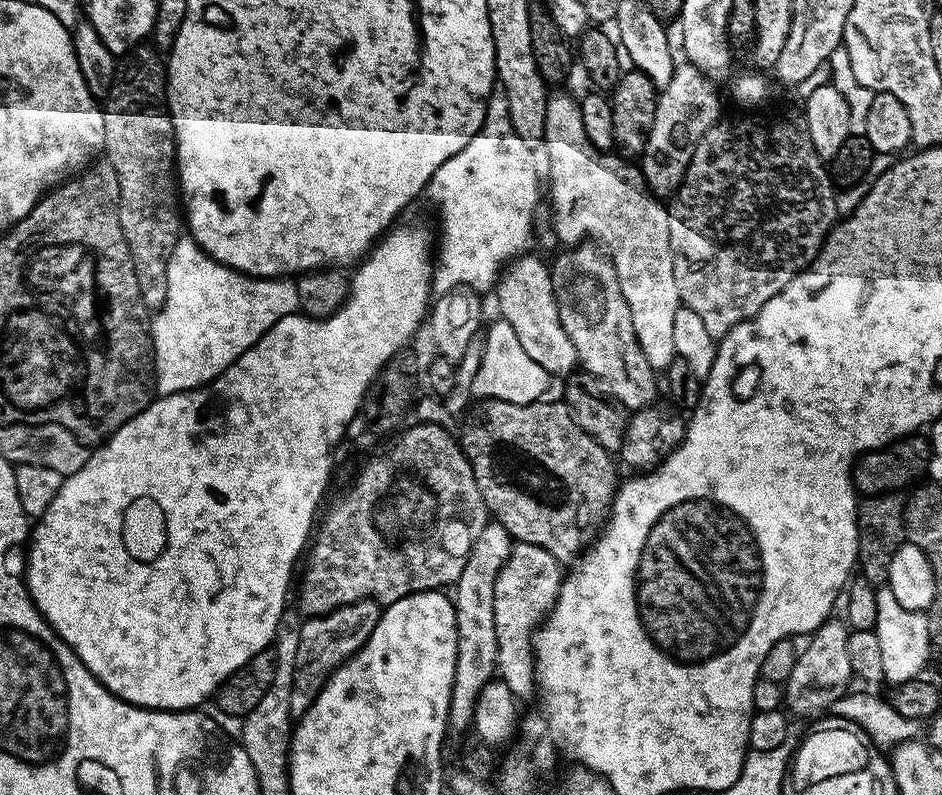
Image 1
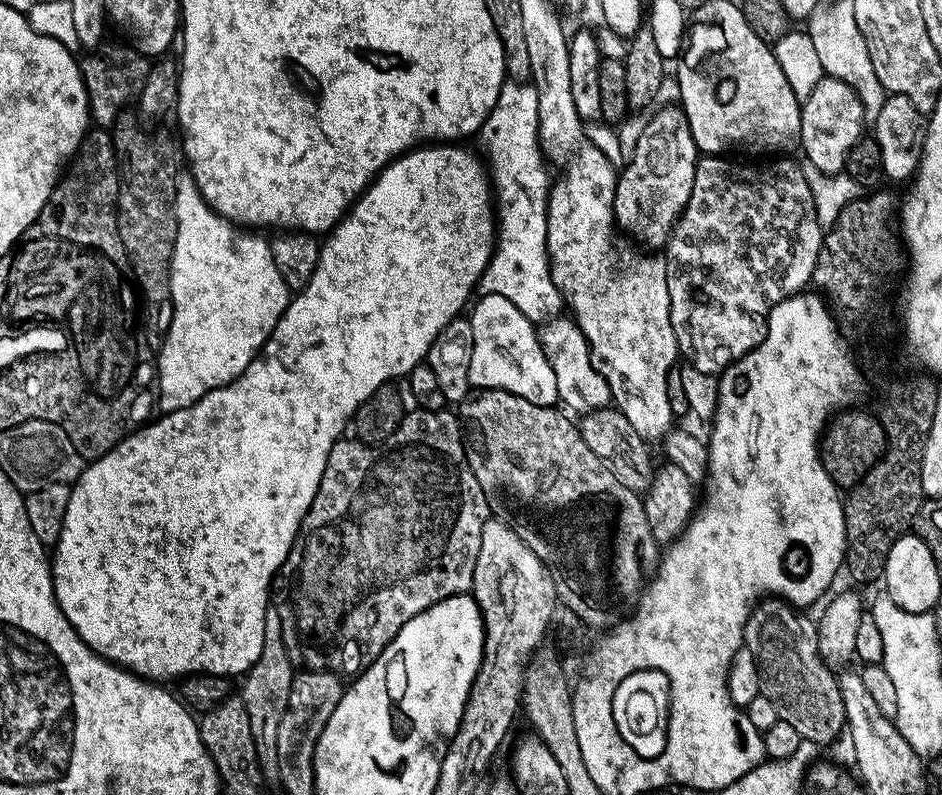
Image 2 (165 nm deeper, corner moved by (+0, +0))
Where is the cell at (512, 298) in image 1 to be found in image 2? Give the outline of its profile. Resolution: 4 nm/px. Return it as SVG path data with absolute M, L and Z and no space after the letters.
M551 317L541 325L538 335L546 360L557 379L559 401L565 409L587 414L600 411L611 403L609 383L600 369L592 365L590 342L571 317Z

